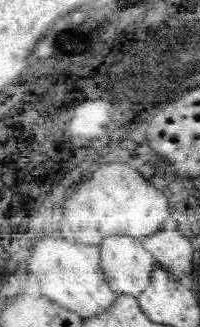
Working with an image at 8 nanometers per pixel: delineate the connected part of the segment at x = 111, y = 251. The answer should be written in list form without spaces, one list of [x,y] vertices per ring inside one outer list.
[[[109,233],[101,240],[101,270],[109,281],[113,292],[125,291],[125,293],[137,296],[147,284],[148,274],[154,260],[153,253],[142,245],[139,237],[127,233]]]

